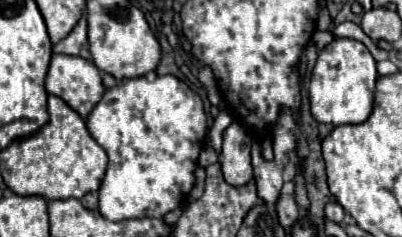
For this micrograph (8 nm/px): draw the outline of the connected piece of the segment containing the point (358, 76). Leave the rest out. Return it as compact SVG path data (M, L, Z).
M335 38L317 58L309 82L311 114L321 124L361 124L373 110L373 92L377 82L375 60L369 50L353 38Z

